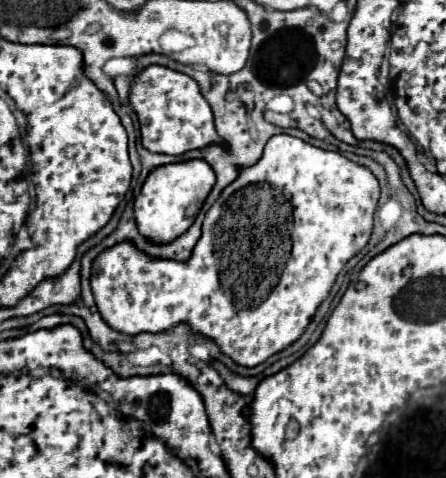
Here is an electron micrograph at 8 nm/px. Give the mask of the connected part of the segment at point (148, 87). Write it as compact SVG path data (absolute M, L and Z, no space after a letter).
M147 65L131 79L129 103L139 119L141 145L153 153L181 155L189 149L201 149L209 143L219 143L211 107L201 95L197 81L185 73L163 65Z

